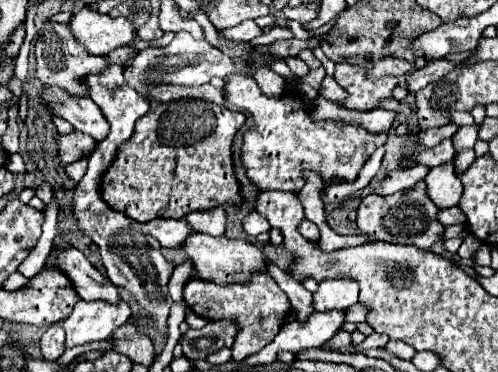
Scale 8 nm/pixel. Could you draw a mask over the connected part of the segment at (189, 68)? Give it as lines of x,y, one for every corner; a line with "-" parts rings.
178,32
176,38
166,48
146,48
138,52
130,66
124,68
124,80
130,88
134,88
148,104
150,108
156,108
160,102
150,98
150,90
160,84
170,86
202,86
208,84
214,76
228,76
234,72
234,62
226,54
222,54
218,48
210,46
206,40
194,40
188,32

